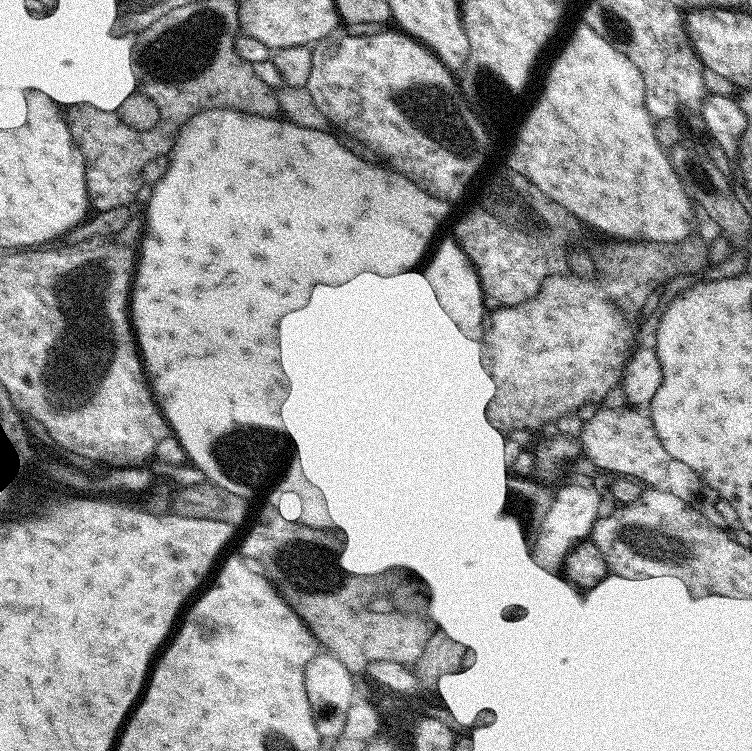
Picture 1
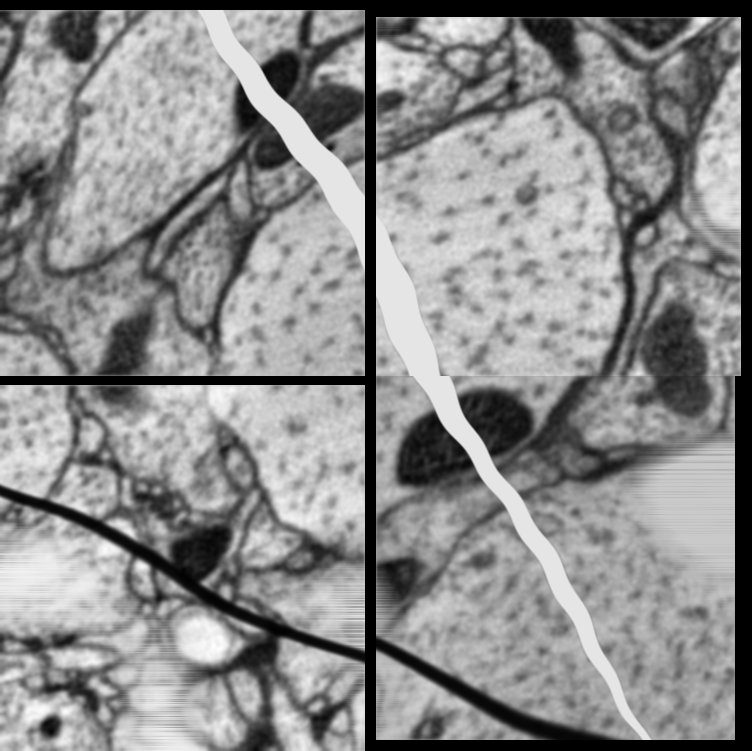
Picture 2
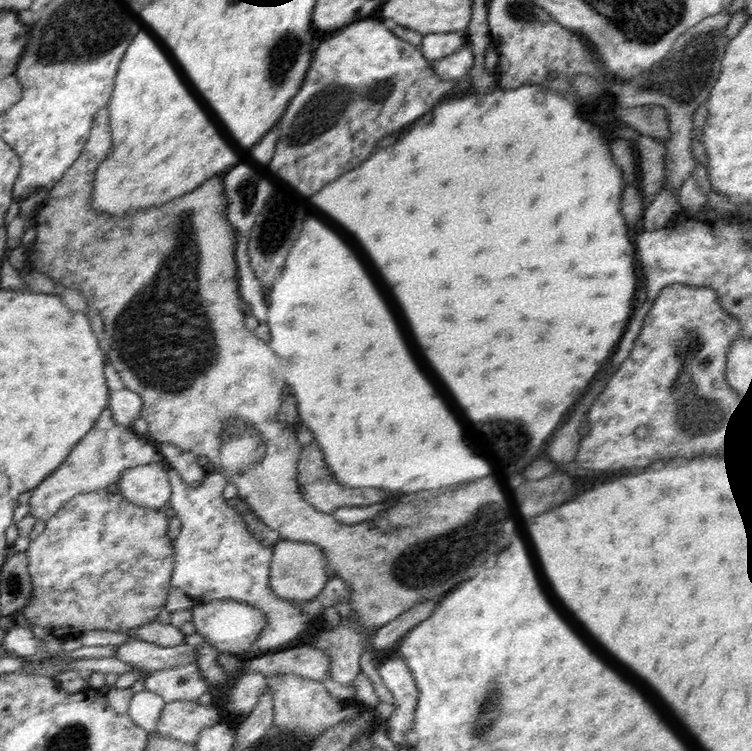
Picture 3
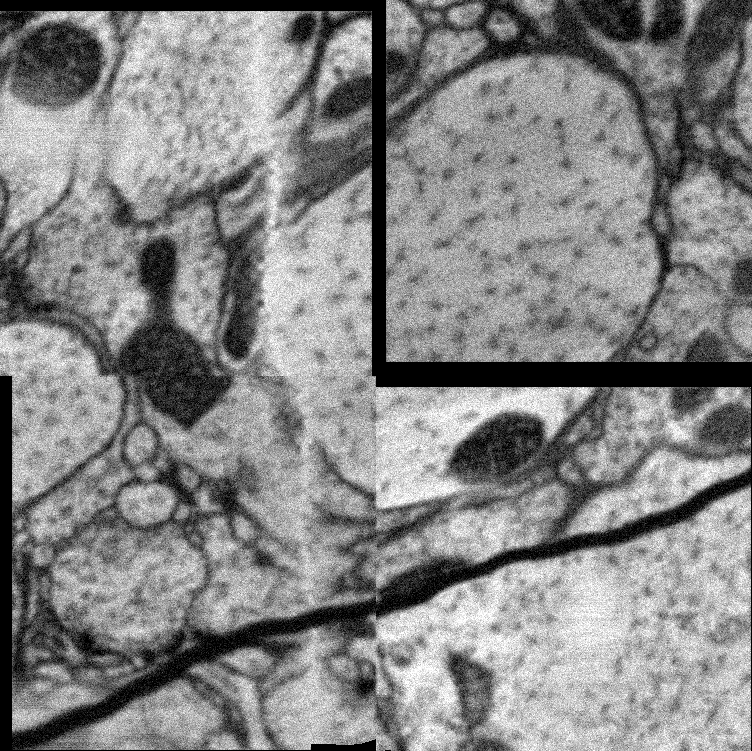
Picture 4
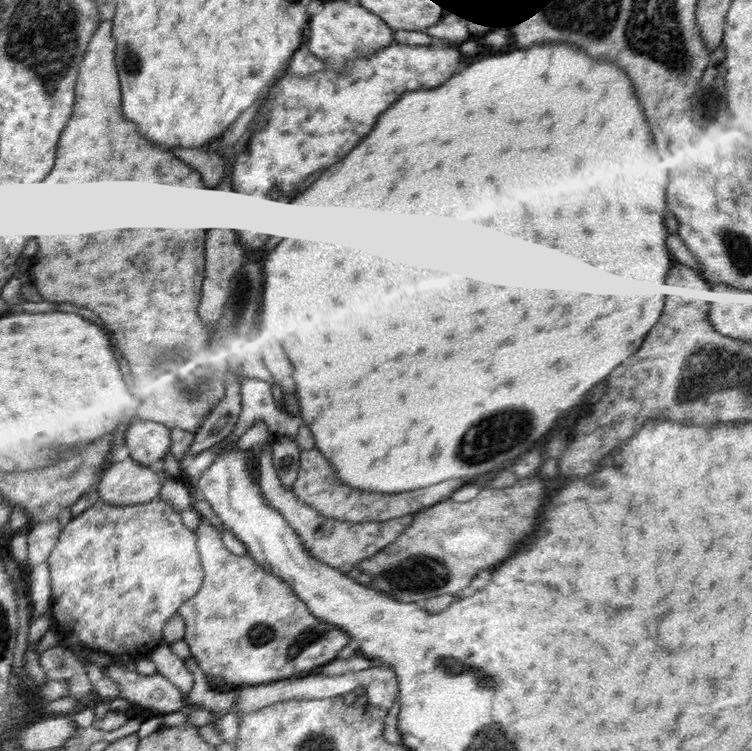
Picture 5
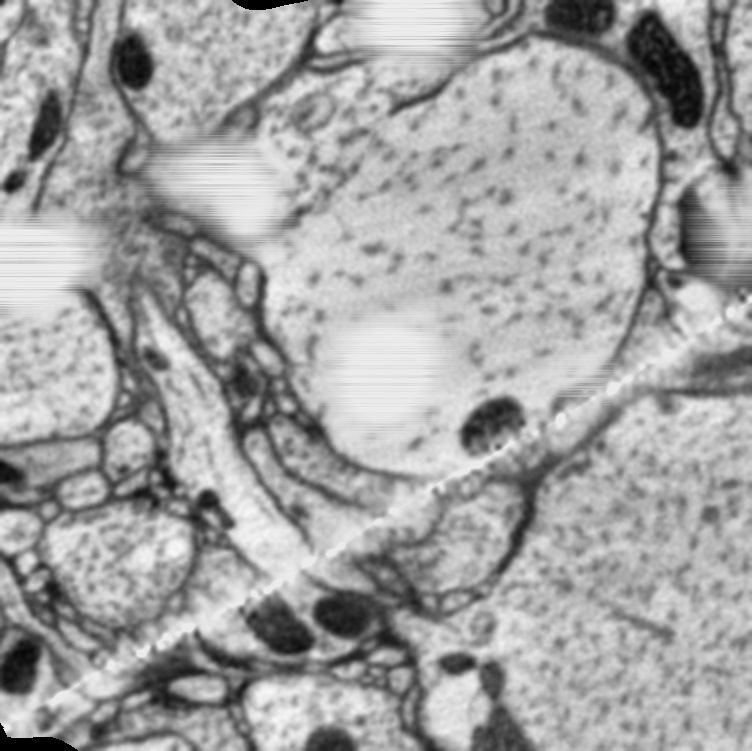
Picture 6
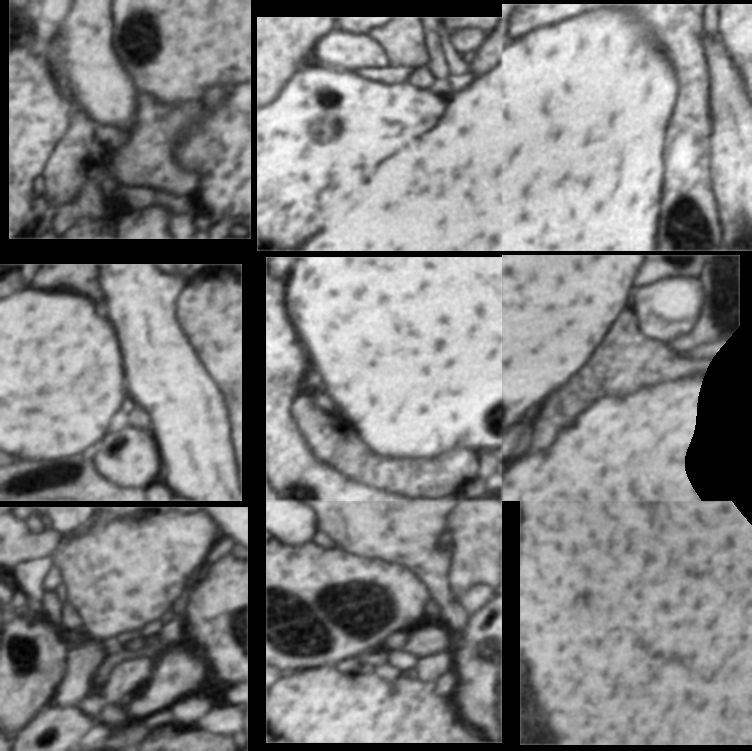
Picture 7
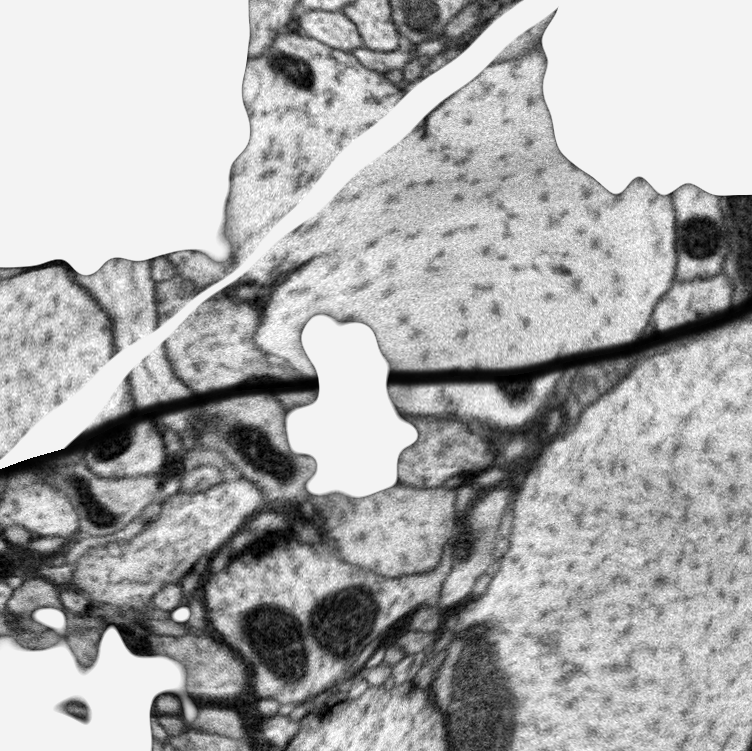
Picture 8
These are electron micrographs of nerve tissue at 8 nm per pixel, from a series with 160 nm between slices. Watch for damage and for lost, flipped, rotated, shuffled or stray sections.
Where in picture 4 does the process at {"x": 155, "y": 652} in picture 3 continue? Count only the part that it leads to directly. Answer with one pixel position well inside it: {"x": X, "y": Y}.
{"x": 255, "y": 661}

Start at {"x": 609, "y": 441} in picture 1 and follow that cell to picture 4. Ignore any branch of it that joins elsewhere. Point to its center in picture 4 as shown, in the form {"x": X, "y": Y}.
{"x": 75, "y": 503}

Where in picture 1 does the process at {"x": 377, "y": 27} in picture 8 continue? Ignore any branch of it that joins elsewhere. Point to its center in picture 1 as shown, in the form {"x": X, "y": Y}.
{"x": 283, "y": 15}

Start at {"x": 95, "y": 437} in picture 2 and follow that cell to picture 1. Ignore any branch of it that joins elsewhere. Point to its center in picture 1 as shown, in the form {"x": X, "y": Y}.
{"x": 640, "y": 376}

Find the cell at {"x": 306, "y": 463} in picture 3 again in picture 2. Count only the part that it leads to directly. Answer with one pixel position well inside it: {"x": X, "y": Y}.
{"x": 265, "y": 545}

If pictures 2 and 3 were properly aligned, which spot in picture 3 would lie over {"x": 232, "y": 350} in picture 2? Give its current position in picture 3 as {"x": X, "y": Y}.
{"x": 280, "y": 327}

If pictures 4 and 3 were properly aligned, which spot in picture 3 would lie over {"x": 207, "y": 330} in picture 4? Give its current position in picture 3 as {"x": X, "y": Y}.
{"x": 218, "y": 297}

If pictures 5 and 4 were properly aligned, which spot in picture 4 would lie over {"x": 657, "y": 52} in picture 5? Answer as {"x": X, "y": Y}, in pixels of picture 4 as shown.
{"x": 673, "y": 57}

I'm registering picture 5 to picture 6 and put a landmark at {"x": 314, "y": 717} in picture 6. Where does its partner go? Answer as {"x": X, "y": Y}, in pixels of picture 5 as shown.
{"x": 303, "y": 734}

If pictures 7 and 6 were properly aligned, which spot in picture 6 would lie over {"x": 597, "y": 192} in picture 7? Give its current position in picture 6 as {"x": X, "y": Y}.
{"x": 599, "y": 189}

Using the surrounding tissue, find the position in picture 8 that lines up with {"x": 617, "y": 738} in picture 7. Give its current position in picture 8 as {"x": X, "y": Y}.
{"x": 592, "y": 731}

